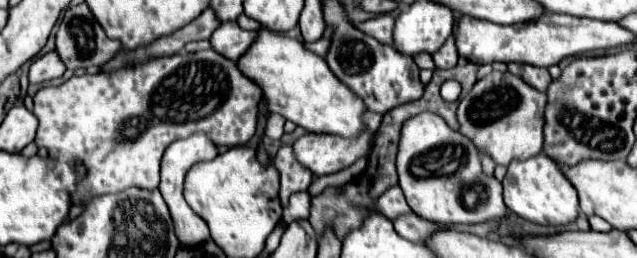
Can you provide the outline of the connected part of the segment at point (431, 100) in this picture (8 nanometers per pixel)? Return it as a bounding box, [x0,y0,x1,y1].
[309,63,479,239]

